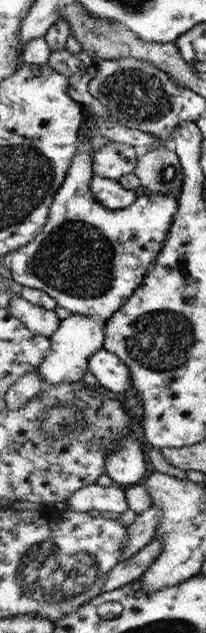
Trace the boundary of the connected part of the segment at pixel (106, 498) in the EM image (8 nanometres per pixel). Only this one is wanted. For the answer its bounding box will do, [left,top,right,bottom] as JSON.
[69,483,130,516]

